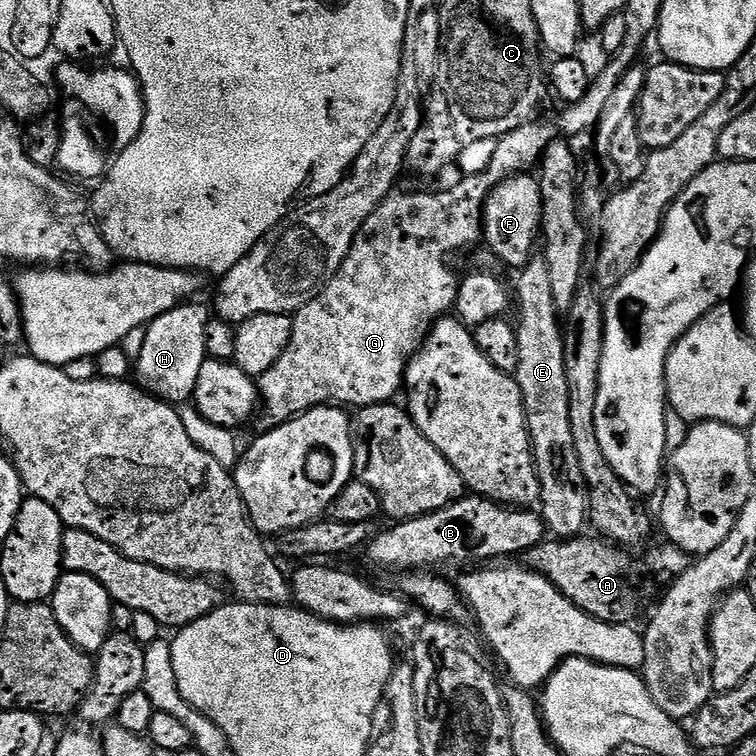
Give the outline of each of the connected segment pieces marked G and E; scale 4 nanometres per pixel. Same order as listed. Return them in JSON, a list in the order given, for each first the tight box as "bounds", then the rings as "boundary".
[{"bounds":[254,122,553,432],"boundary":[[[529,122],[516,128],[513,132],[507,132],[504,136],[495,141],[496,147],[496,164],[492,164],[485,170],[481,176],[468,176],[465,180],[457,182],[453,188],[444,188],[441,192],[400,192],[393,191],[378,206],[370,218],[366,219],[362,228],[358,230],[357,237],[354,238],[353,245],[350,246],[349,253],[346,254],[345,261],[342,262],[341,268],[334,274],[332,280],[325,286],[312,301],[306,302],[304,306],[298,309],[292,316],[292,333],[290,342],[286,350],[282,350],[282,358],[270,366],[258,378],[258,415],[255,417],[254,424],[260,432],[269,432],[271,428],[282,426],[290,422],[294,417],[301,416],[303,412],[309,412],[311,408],[323,408],[328,405],[349,406],[353,404],[353,409],[359,410],[370,406],[371,404],[386,404],[397,399],[396,391],[405,387],[404,374],[408,371],[408,363],[412,361],[412,355],[418,351],[420,345],[424,343],[424,338],[428,334],[428,329],[436,323],[437,320],[447,317],[455,309],[456,295],[460,289],[461,277],[452,273],[452,255],[460,252],[463,248],[468,248],[471,244],[480,244],[482,240],[482,217],[484,214],[484,202],[488,198],[489,192],[501,184],[509,176],[527,173],[539,165],[544,151],[548,145],[553,143],[552,128],[548,124],[536,124]]]},{"bounds":[514,258,589,540],"boundary":[[[543,258],[532,259],[519,269],[514,284],[514,304],[520,307],[520,324],[515,325],[518,338],[518,370],[514,373],[522,390],[528,437],[532,439],[532,457],[540,483],[538,511],[553,537],[570,540],[589,527],[588,483],[574,450],[574,430],[570,430],[570,390],[564,357],[562,313],[554,306],[550,270]]]}]

